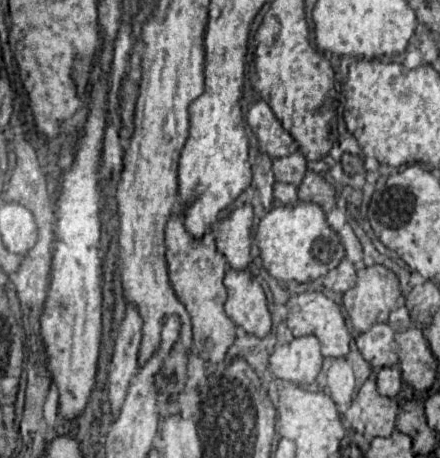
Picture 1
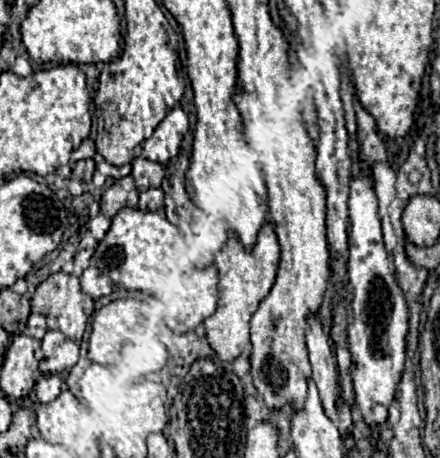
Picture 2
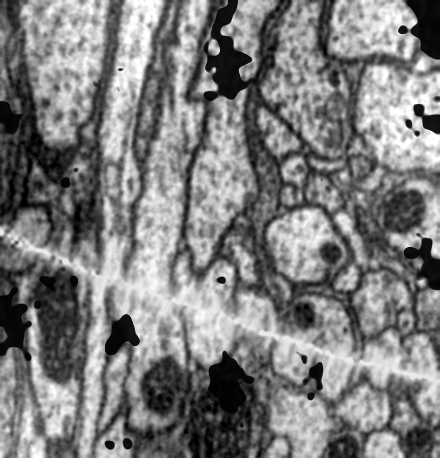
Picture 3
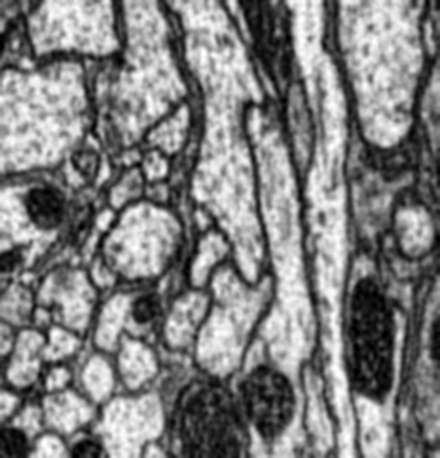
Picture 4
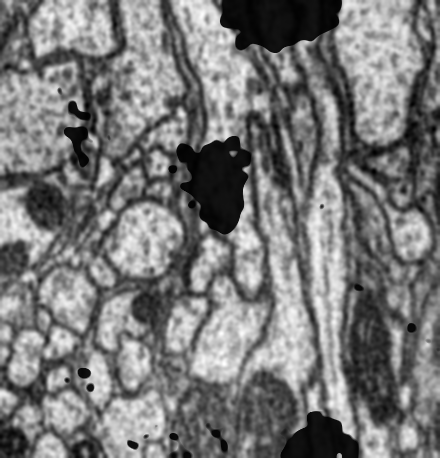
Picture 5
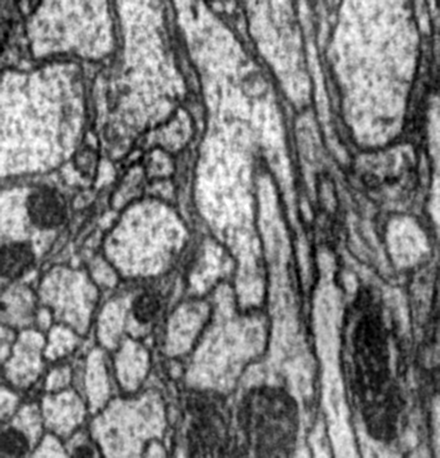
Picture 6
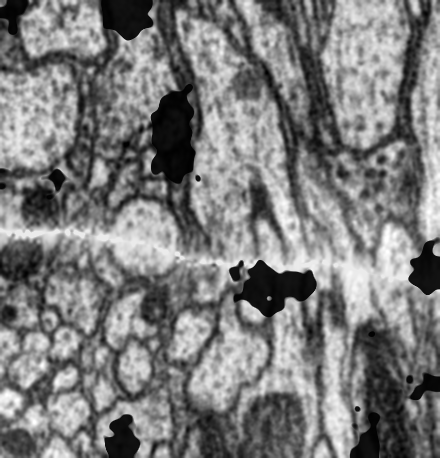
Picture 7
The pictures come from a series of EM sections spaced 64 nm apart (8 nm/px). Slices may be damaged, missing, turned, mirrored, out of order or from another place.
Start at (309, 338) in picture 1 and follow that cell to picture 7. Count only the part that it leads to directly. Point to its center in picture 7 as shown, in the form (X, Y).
(134, 370)

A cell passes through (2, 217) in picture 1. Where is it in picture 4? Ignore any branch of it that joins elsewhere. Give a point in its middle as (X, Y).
(414, 227)

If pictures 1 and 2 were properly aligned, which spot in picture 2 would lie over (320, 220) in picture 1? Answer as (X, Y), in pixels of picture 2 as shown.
(115, 227)

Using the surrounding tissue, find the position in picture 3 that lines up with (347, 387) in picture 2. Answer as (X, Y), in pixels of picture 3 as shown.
(88, 391)

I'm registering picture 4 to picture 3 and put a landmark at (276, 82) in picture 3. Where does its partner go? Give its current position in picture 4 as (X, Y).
(171, 79)

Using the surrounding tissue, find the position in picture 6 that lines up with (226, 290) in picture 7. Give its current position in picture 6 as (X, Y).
(220, 290)

